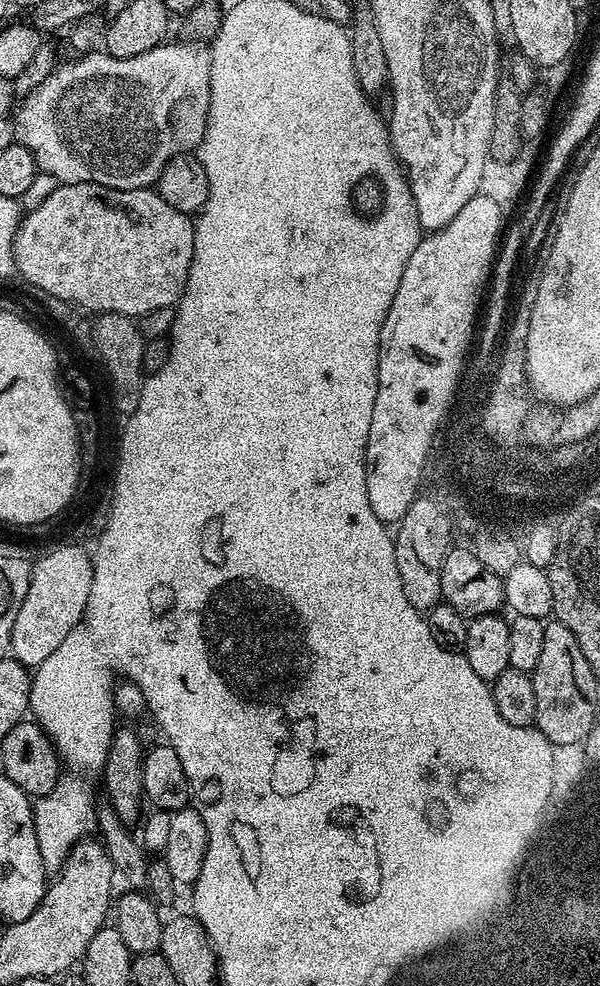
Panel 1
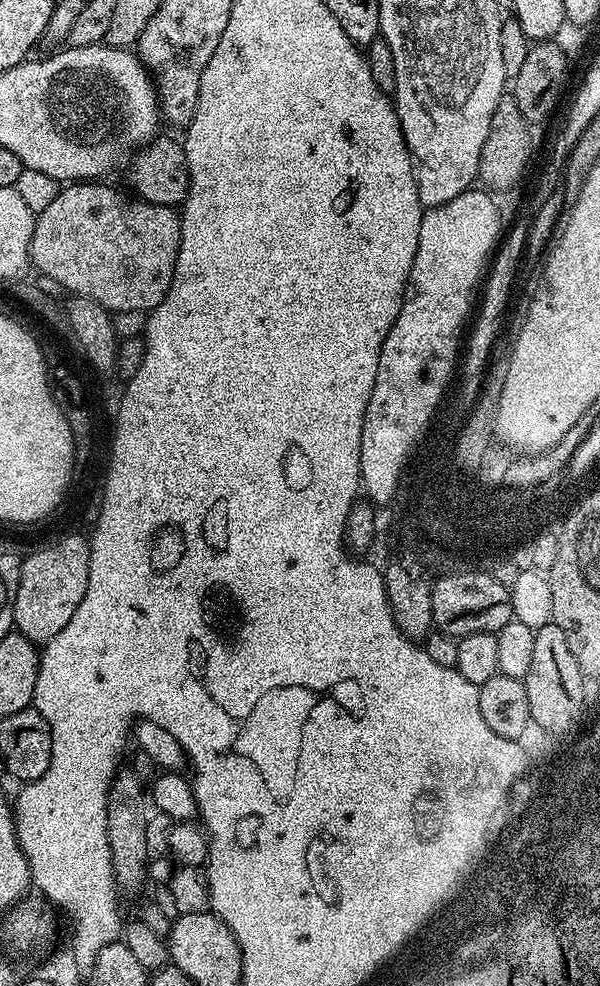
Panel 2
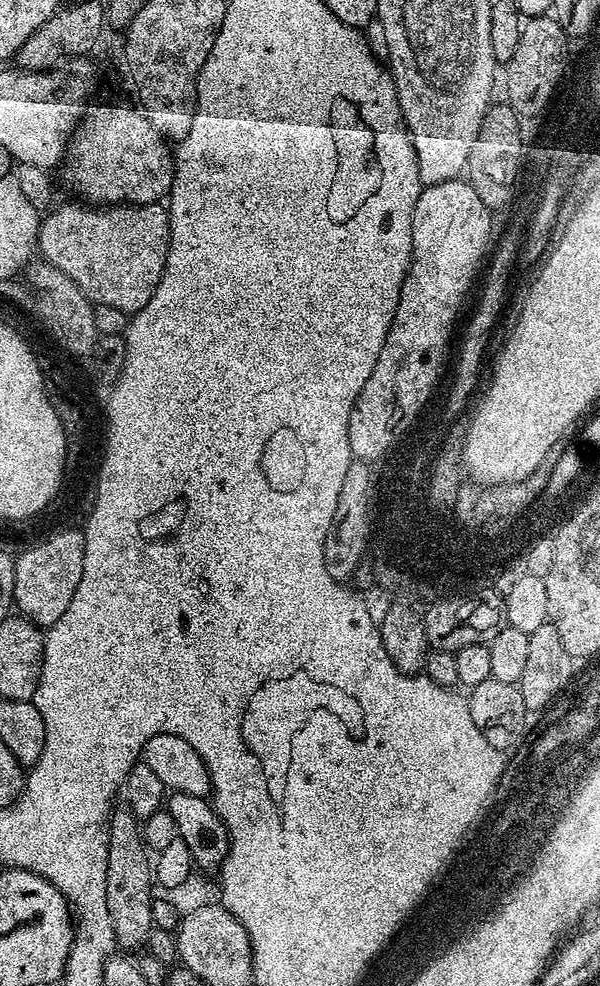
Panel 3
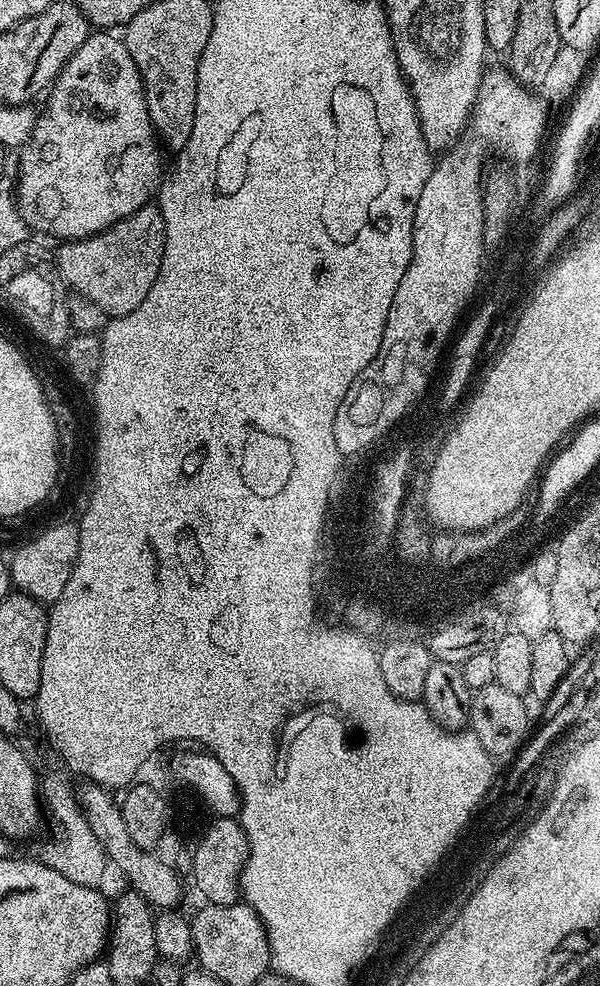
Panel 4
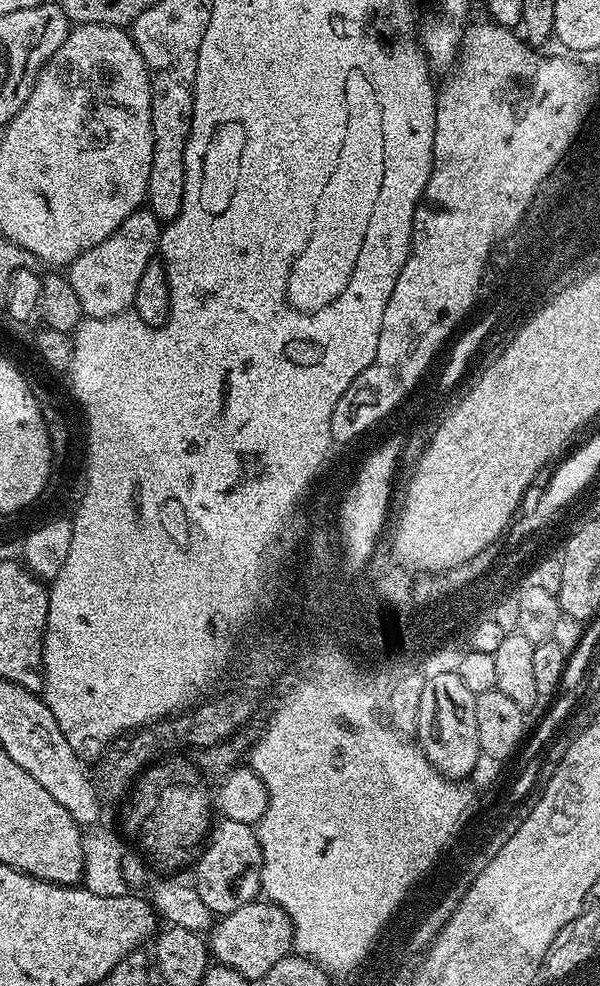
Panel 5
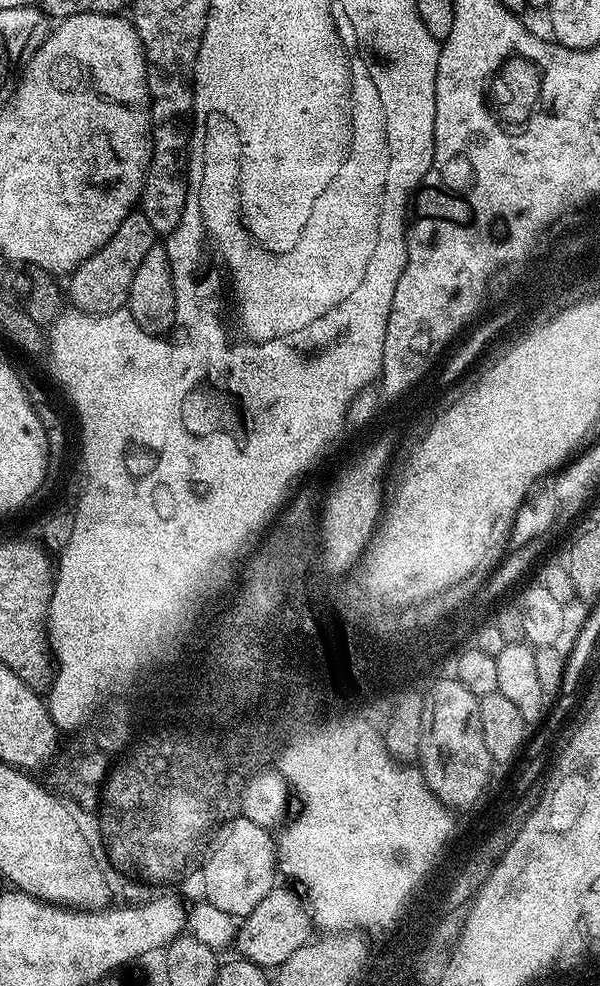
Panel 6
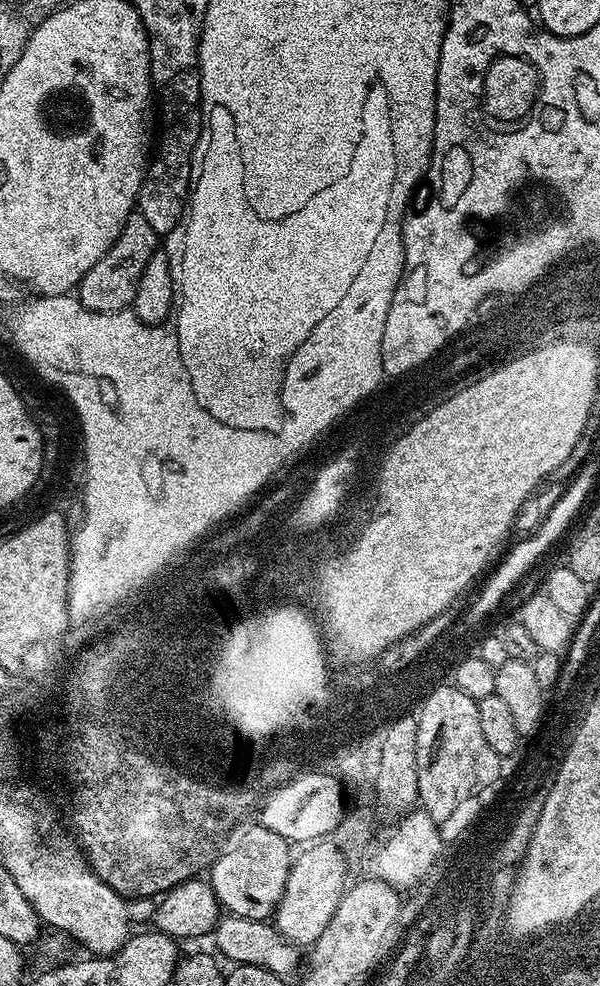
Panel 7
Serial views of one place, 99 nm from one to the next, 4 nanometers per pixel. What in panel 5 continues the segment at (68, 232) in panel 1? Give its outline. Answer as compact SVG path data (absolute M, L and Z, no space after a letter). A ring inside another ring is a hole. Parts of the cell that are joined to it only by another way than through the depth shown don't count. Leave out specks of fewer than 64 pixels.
M137 210L106 238L106 242L98 242L90 250L86 250L78 258L76 269L72 272L72 283L79 292L83 309L88 309L93 315L118 315L131 309L135 302L143 272L158 256L162 221L152 212Z

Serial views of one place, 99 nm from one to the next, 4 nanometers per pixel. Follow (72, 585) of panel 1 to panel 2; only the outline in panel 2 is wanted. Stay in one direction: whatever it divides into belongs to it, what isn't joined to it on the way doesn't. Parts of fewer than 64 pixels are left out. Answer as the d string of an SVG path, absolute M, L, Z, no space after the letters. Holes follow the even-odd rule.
M79 538L64 540L50 552L36 556L30 552L22 561L24 588L15 597L13 625L35 644L45 644L66 626L86 580L86 548Z

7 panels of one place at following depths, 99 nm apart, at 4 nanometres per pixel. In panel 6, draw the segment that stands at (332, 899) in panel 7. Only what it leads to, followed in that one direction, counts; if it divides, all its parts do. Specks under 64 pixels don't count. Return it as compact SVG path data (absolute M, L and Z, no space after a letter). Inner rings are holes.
M277 886L270 894L266 894L266 898L262 898L262 902L258 902L258 906L254 906L252 913L243 917L239 925L239 955L265 970L275 970L282 962L286 962L286 958L290 958L290 954L294 954L294 950L304 947L310 940L308 931L314 928L314 924L305 901L301 897L300 900L283 886Z

